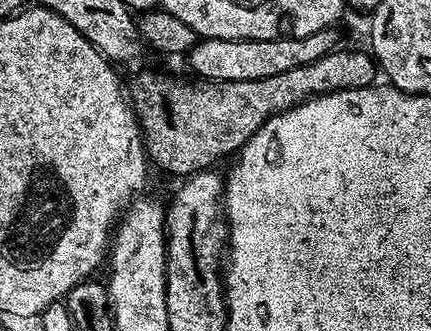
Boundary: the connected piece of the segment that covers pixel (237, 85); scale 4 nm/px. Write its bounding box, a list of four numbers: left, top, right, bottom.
[129,49,377,177]

